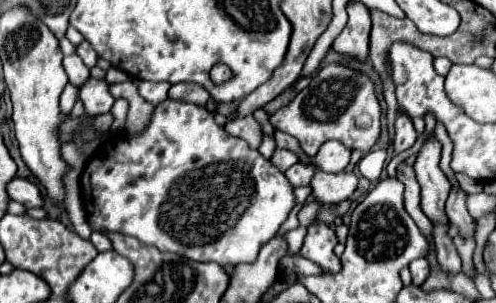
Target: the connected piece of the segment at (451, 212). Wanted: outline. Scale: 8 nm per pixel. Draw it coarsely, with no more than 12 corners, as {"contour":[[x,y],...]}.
{"contour":[[452,189],[446,203],[450,223],[464,239],[474,237],[462,189]]}

